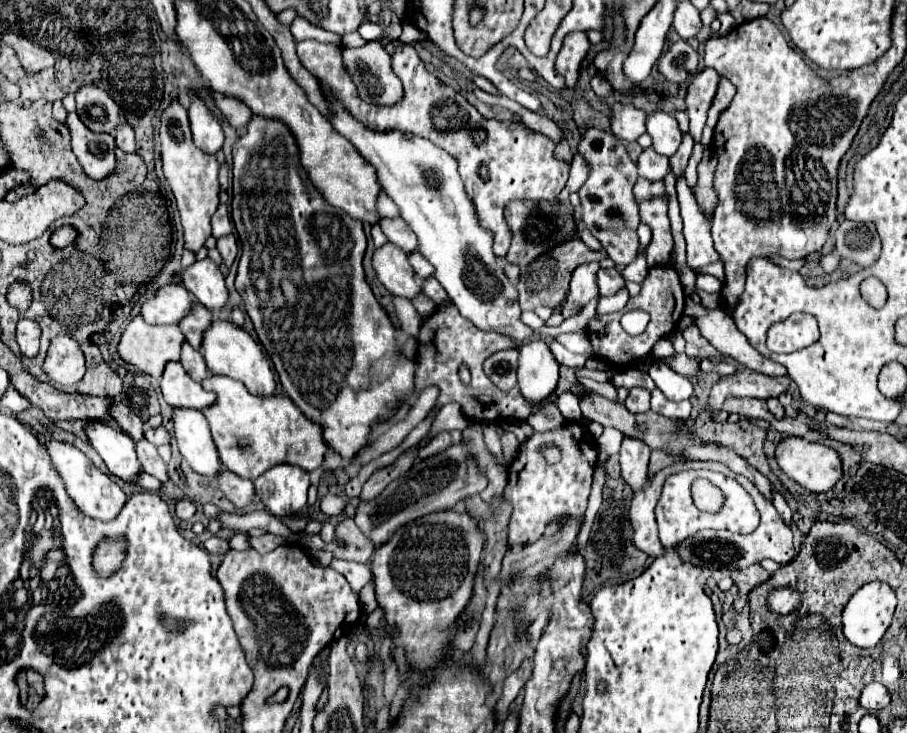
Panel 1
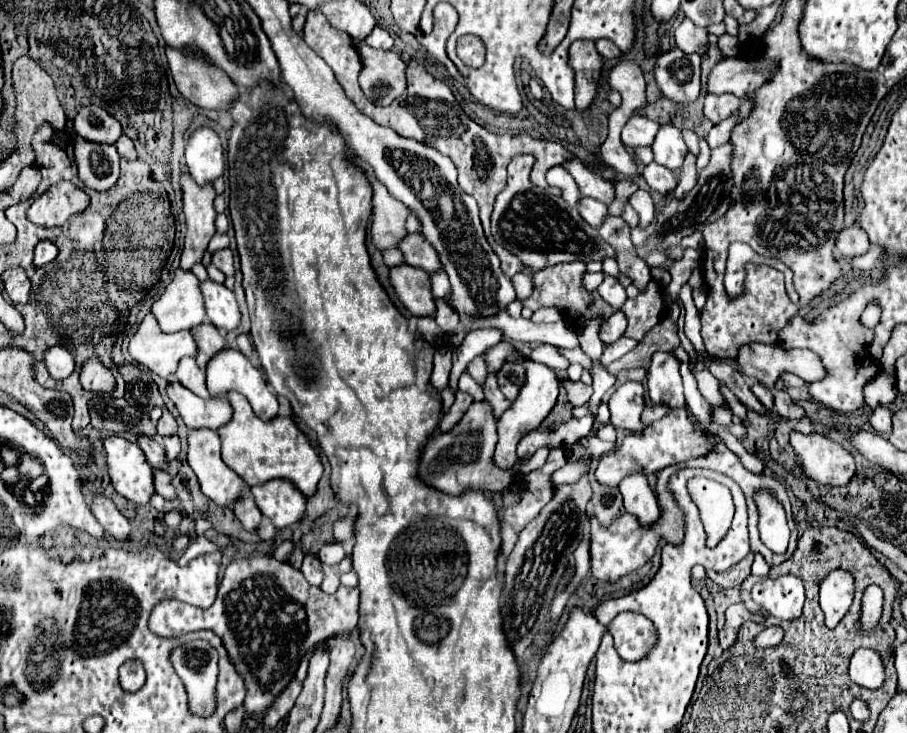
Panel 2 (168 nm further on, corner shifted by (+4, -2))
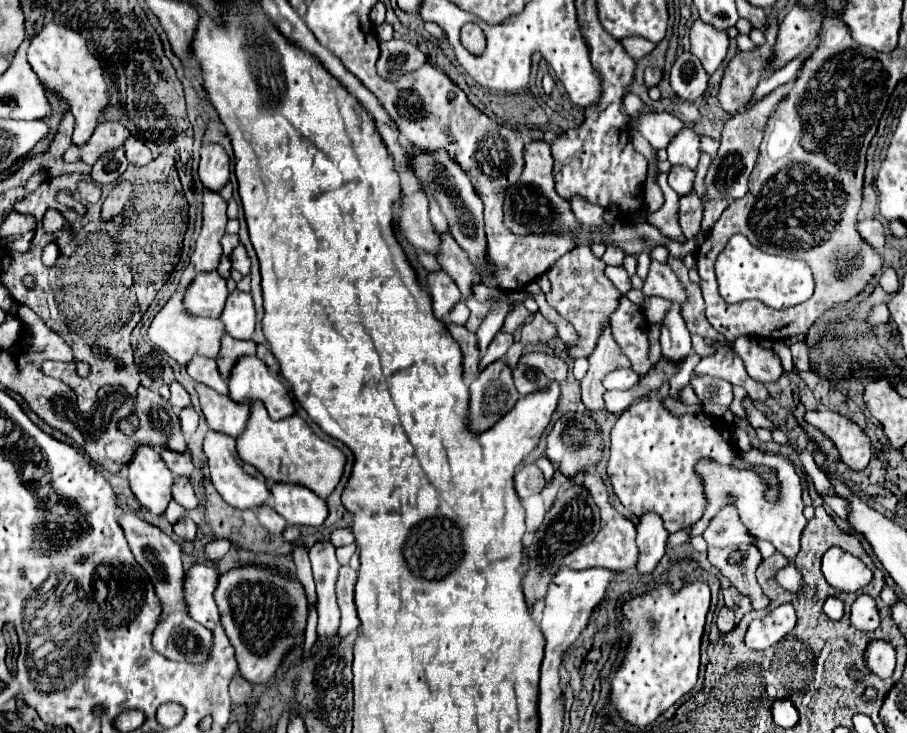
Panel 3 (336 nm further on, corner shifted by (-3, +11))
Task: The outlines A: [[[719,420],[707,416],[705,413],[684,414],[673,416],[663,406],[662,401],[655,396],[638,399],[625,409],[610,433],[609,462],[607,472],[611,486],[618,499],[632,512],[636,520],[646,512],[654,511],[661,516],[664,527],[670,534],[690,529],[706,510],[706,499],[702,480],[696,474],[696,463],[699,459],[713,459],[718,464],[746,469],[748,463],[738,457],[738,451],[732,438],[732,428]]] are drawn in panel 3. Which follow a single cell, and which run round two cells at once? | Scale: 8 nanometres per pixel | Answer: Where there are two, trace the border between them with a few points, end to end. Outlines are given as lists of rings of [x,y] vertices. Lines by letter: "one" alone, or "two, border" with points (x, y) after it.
A: one

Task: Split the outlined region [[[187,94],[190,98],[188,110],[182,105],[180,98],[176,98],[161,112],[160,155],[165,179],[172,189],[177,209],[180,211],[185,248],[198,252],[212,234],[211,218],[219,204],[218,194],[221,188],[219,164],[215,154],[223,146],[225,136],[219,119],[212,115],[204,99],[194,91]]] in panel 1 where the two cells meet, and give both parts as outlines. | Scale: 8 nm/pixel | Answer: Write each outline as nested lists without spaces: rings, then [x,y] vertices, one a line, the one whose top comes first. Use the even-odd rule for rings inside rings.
[[[190,91],[187,94],[190,98],[187,115],[194,144],[206,153],[216,154],[225,139],[221,123],[212,115],[212,111],[206,107],[204,99],[198,93]]]
[[[180,98],[172,99],[170,105],[161,112],[159,119],[163,173],[176,199],[177,209],[180,211],[185,248],[198,252],[212,234],[211,218],[218,207],[218,194],[221,191],[219,164],[215,154],[206,153],[194,144],[187,109],[182,105]]]

